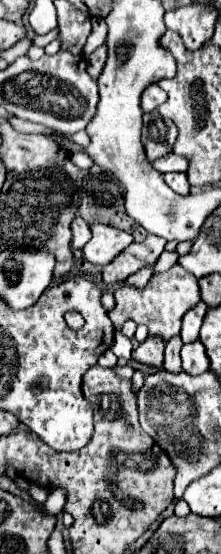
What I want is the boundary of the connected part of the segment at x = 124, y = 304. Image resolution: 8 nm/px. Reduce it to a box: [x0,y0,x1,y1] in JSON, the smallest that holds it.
[110,264,200,342]

